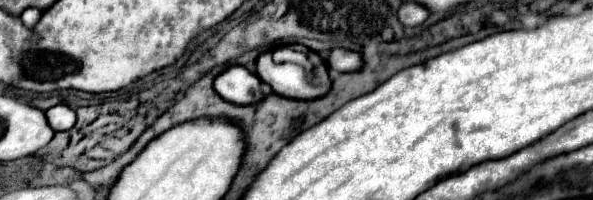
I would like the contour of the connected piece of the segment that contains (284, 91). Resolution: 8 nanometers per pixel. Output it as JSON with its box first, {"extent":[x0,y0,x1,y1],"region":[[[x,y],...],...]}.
{"extent":[256,47,330,99],"region":[[[296,47],[302,53],[306,53],[314,65],[314,75],[318,77],[318,83],[312,85],[308,81],[306,71],[300,65],[294,63],[282,63],[276,65],[272,61],[272,53],[266,51],[256,59],[256,73],[258,77],[272,87],[274,93],[282,97],[292,97],[292,99],[318,99],[330,91],[330,77],[328,77],[328,67],[320,59],[318,53],[308,51],[306,47]]]}

